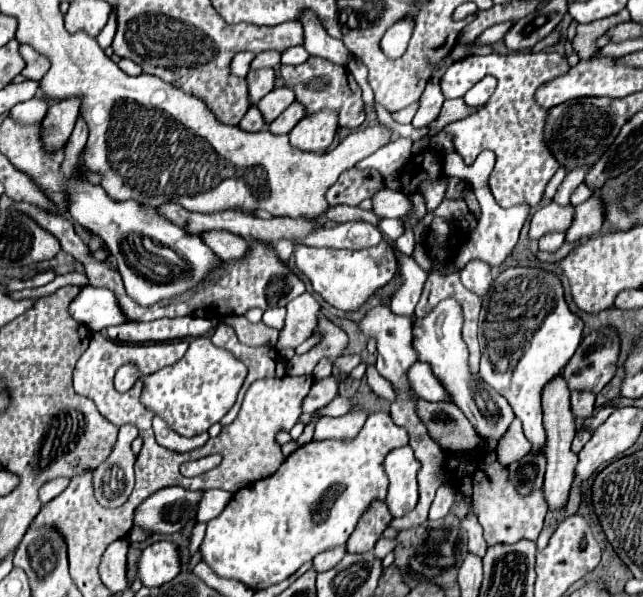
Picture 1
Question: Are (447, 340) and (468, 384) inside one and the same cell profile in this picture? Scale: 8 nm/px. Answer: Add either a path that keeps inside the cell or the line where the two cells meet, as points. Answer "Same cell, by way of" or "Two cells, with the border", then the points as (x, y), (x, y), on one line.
Same cell, by way of (456, 362)

